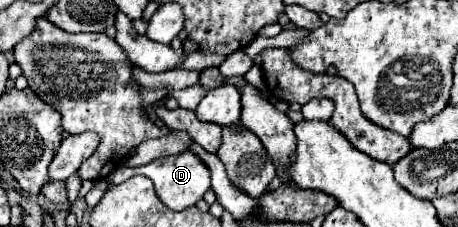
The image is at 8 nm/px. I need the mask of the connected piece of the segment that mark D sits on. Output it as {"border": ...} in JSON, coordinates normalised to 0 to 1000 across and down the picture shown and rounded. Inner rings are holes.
{"border":[[[402,665],[393,683],[371,683],[367,700],[336,700],[332,718],[306,727],[306,736],[271,736],[271,727],[262,727],[240,771],[240,797],[253,815],[253,806],[266,806],[271,789],[284,789],[293,771],[314,771],[314,780],[332,789],[349,885],[362,912],[371,912],[376,930],[402,930],[402,921],[428,903],[445,868],[445,850],[459,833],[459,753],[445,727],[445,709],[432,700],[432,683],[424,683],[419,665]]]}

